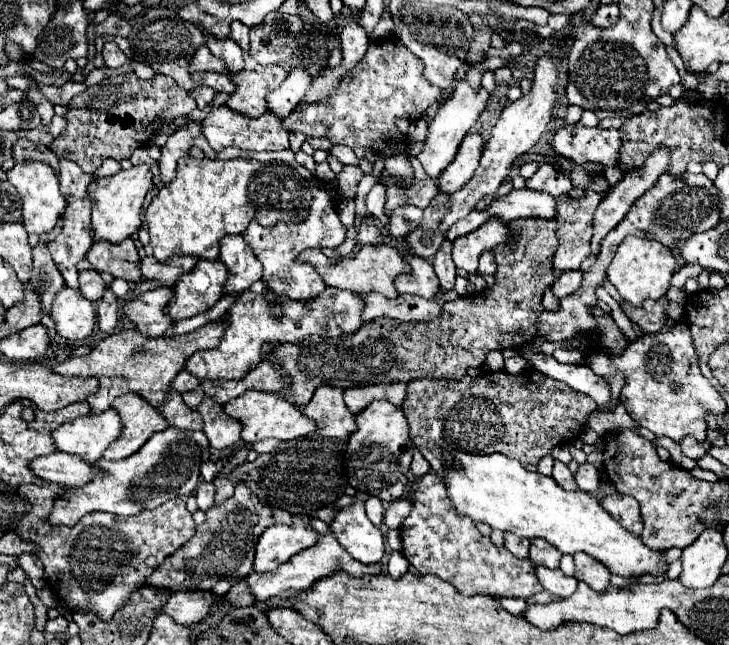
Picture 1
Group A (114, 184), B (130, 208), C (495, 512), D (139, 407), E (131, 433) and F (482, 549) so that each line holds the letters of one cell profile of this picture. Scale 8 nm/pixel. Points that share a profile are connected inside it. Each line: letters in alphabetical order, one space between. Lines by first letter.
A B
C
D E
F

